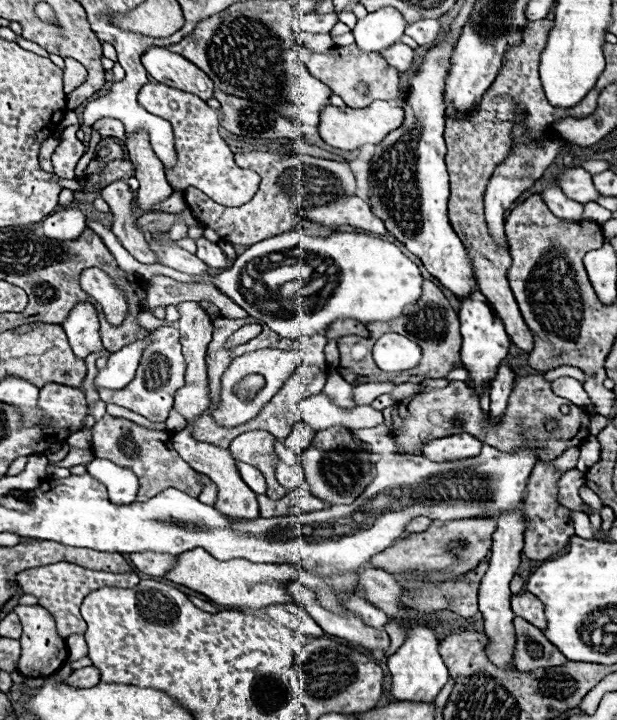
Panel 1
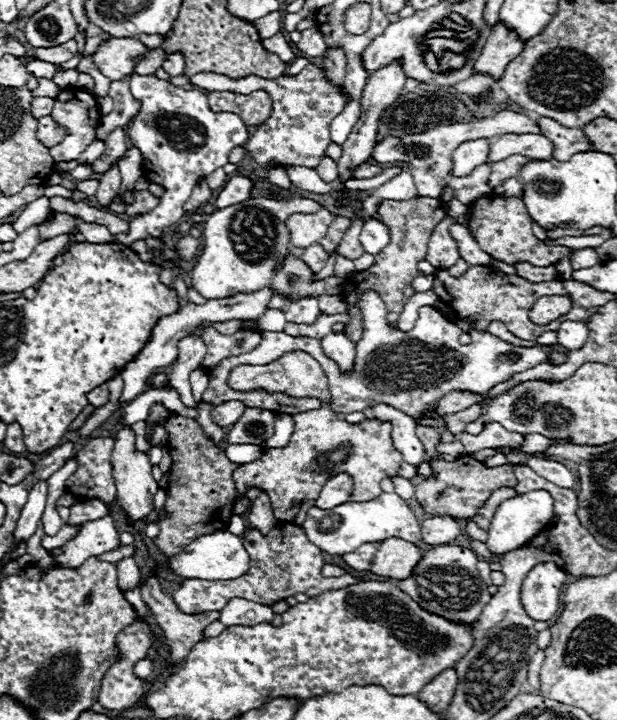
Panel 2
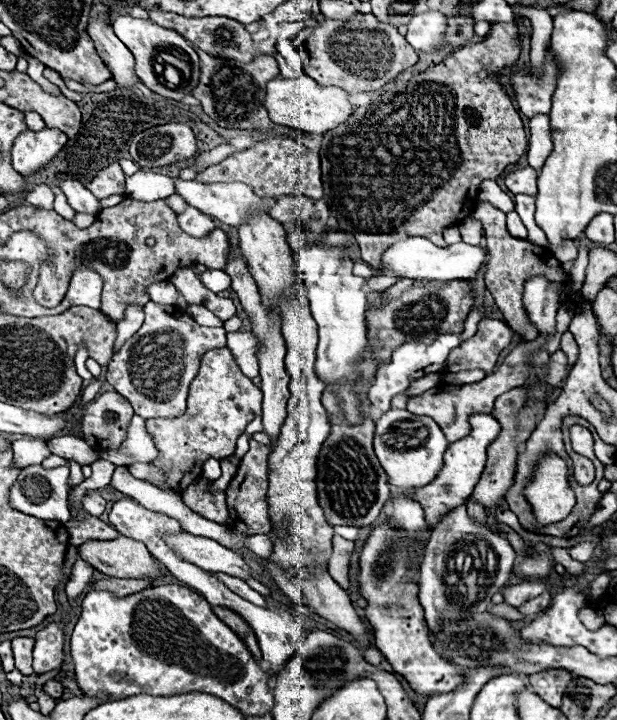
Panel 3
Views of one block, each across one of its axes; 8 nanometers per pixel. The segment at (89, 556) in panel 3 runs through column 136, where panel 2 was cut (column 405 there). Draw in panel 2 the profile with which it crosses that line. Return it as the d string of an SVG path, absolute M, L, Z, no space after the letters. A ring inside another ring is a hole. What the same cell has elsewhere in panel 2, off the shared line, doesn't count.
M388 538L376 550L370 564L370 572L402 580L412 574L414 566L420 562L420 556L422 556L420 550L412 542L400 538Z

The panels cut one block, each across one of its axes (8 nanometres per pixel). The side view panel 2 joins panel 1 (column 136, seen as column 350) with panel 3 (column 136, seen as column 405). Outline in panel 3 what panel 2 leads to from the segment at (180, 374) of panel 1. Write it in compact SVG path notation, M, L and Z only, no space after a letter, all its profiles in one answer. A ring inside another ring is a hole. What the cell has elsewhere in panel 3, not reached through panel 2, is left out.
M148 302L144 306L144 324L142 328L124 342L124 346L112 356L110 364L108 364L108 382L116 388L118 394L122 394L124 398L130 400L130 404L134 406L134 412L140 414L142 418L174 418L174 416L182 416L186 412L186 392L188 386L200 366L200 358L204 352L214 350L214 348L222 348L226 346L226 330L222 326L218 328L208 328L208 326L198 326L188 314L174 310L170 312L168 306L164 304L156 304L156 302Z

